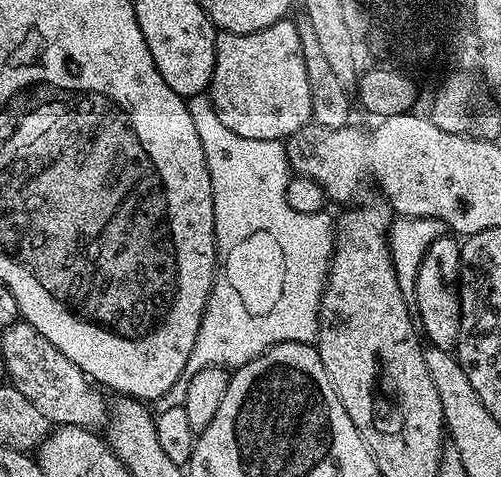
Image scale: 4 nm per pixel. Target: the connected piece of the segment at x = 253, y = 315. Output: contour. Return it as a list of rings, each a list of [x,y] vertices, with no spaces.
[[[208,92],[197,93],[194,97],[188,98],[191,119],[195,122],[195,132],[199,135],[199,143],[203,143],[203,155],[207,159],[207,171],[211,175],[211,191],[213,192],[213,202],[215,203],[215,239],[217,240],[217,264],[219,272],[217,280],[213,282],[213,293],[209,297],[209,302],[203,315],[203,323],[199,323],[199,335],[195,337],[195,347],[191,347],[191,359],[187,359],[187,367],[183,367],[183,375],[175,379],[171,391],[167,391],[155,402],[157,413],[168,411],[171,407],[184,405],[187,399],[187,387],[199,371],[210,369],[216,365],[232,371],[241,365],[246,365],[251,359],[255,359],[259,354],[266,353],[273,345],[279,343],[303,343],[304,345],[316,342],[317,340],[317,316],[321,306],[321,296],[325,290],[325,280],[329,274],[329,260],[333,257],[333,243],[335,240],[335,221],[328,217],[328,212],[322,211],[303,215],[287,203],[287,183],[291,176],[291,153],[282,142],[268,141],[267,139],[243,139],[243,135],[235,135],[235,131],[229,130],[226,125],[219,120],[219,114],[215,112],[215,103],[209,98]]]

